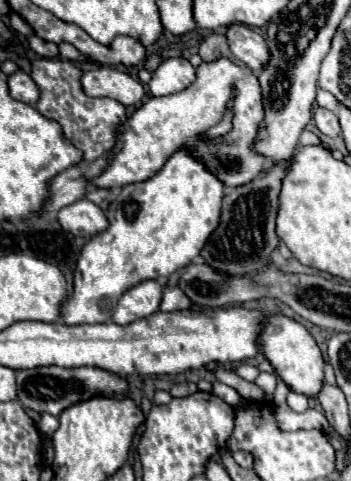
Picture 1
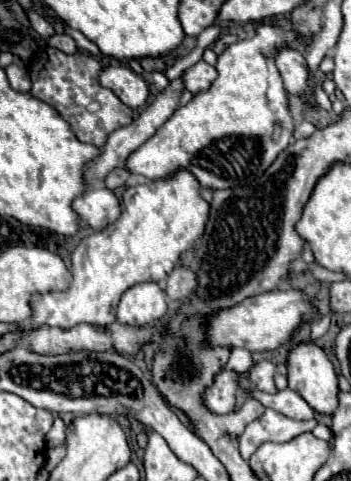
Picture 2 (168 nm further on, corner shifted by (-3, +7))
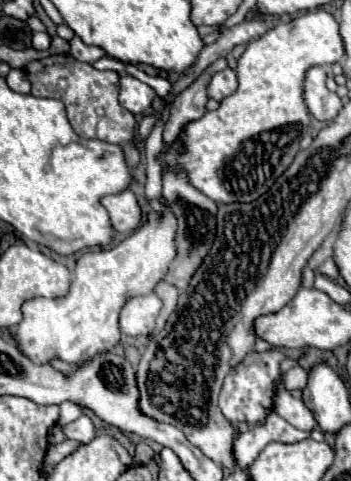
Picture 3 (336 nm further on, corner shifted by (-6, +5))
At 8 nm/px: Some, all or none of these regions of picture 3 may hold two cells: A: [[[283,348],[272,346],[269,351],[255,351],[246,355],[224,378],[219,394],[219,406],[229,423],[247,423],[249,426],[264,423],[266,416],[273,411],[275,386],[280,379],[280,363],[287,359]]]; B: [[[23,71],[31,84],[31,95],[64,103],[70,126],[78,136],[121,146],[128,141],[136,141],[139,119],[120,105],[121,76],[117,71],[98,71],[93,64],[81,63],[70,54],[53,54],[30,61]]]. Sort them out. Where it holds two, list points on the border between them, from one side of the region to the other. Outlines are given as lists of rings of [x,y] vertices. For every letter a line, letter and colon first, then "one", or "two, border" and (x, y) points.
A: one
B: one

